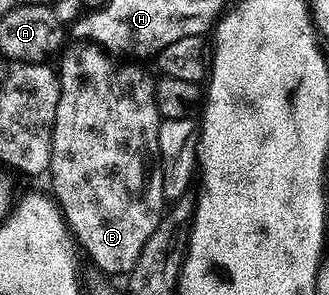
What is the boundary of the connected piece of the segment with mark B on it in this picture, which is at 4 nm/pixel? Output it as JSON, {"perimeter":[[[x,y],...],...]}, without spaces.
{"perimeter":[[[87,42],[69,43],[59,53],[59,60],[60,97],[52,127],[52,157],[48,167],[52,176],[50,192],[83,255],[88,255],[102,271],[123,277],[138,262],[154,230],[161,227],[166,205],[158,146],[162,117],[156,105],[154,80],[136,65],[139,63],[113,58],[103,48]]]}

